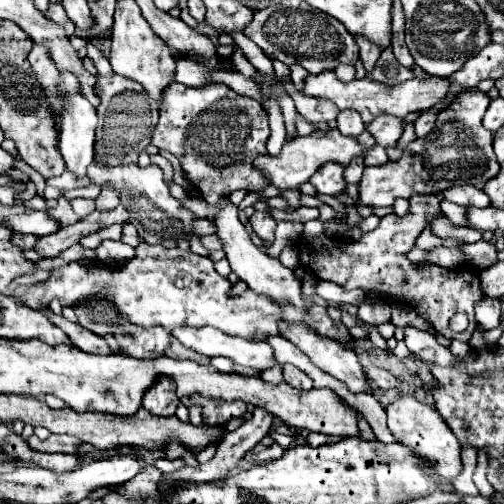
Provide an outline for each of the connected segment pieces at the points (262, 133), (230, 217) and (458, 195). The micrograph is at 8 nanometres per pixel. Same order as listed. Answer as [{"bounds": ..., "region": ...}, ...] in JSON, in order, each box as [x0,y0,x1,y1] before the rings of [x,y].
[{"bounds":[152,82,270,204],"region":[[[174,82],[160,104],[160,122],[154,130],[152,144],[172,152],[180,160],[187,179],[202,192],[202,198],[208,204],[218,204],[220,198],[234,190],[246,188],[258,192],[270,184],[252,166],[258,154],[266,154],[268,138],[268,114],[258,100],[238,96],[224,84],[192,88]]]},{"bounds":[214,202,304,306],"region":[[[226,202],[224,208],[216,214],[214,226],[216,226],[216,236],[220,238],[220,242],[224,246],[224,252],[226,252],[226,258],[230,262],[232,272],[240,280],[244,280],[250,290],[260,292],[260,294],[270,294],[270,298],[274,298],[274,302],[294,302],[296,306],[304,306],[304,300],[300,298],[300,294],[302,294],[300,280],[296,278],[294,270],[282,266],[280,260],[264,254],[264,250],[258,248],[250,240],[250,234],[246,232],[244,224],[238,218],[238,208],[232,202]]]},{"bounds":[442,186,490,208],"region":[[[452,186],[442,194],[446,200],[460,204],[460,206],[474,206],[474,208],[486,208],[490,206],[490,198],[486,196],[484,190],[478,190],[474,186]]]}]

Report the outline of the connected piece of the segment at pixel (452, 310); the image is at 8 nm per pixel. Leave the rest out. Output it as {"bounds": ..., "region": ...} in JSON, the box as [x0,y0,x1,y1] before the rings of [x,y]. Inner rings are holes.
{"bounds":[298,194,484,342],"region":[[[414,194],[412,198],[420,198],[420,202],[412,200],[410,210],[406,216],[384,216],[376,230],[362,234],[358,240],[338,240],[338,238],[308,238],[298,242],[298,256],[300,266],[308,272],[312,272],[320,280],[330,280],[346,290],[364,288],[368,294],[382,294],[382,298],[394,298],[400,302],[406,302],[414,306],[424,318],[438,330],[438,334],[452,338],[452,340],[464,340],[468,342],[474,328],[474,304],[484,298],[480,290],[480,278],[474,270],[450,270],[440,268],[436,264],[420,266],[416,262],[410,262],[406,254],[414,248],[416,238],[422,234],[426,226],[432,224],[434,218],[442,216],[440,210],[440,196],[434,194]],[[464,312],[468,316],[468,328],[462,334],[456,334],[450,330],[450,320],[454,314]]]}

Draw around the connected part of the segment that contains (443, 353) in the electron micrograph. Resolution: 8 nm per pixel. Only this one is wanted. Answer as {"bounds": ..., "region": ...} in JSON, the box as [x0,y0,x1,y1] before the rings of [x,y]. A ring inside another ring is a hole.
{"bounds":[404,326,456,366],"region":[[[406,326],[404,334],[406,334],[404,342],[410,348],[410,352],[420,356],[422,360],[426,360],[430,364],[436,364],[436,366],[454,366],[456,364],[454,354],[448,348],[440,346],[434,336],[430,336],[422,330],[416,330],[412,326]]]}

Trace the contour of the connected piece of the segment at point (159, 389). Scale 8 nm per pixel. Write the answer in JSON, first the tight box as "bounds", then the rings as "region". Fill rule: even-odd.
{"bounds":[142,378,178,416],"region":[[[162,378],[162,382],[158,382],[158,386],[150,388],[150,394],[146,394],[146,398],[142,400],[142,406],[152,414],[170,416],[178,406],[174,382],[170,382],[170,378]]]}

